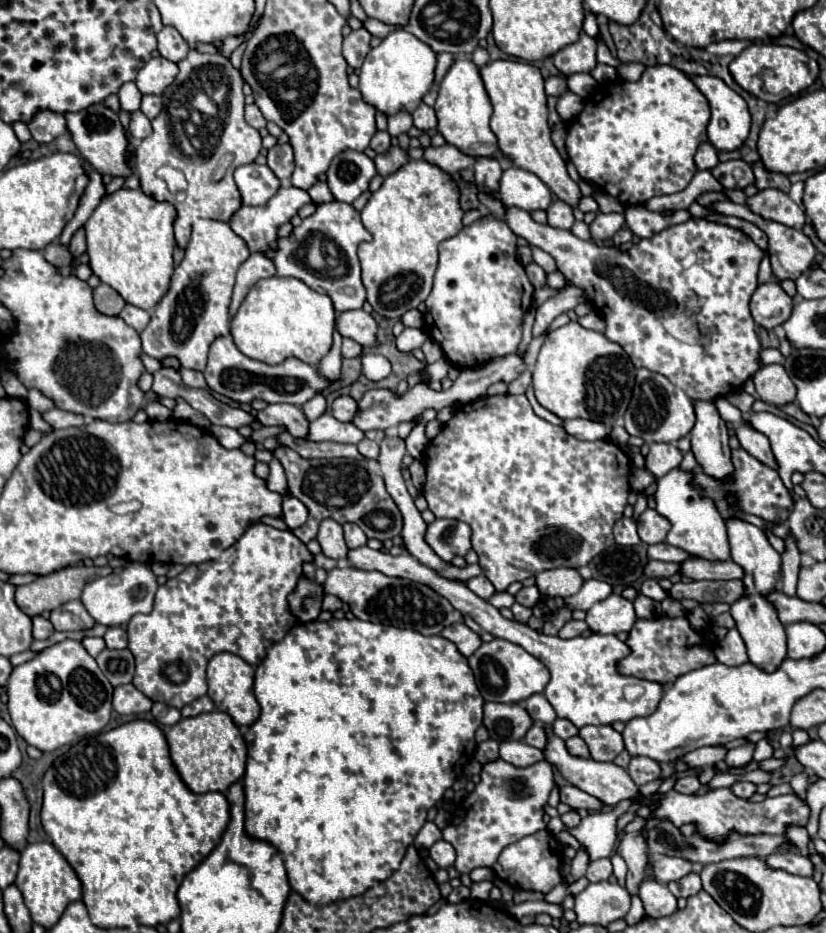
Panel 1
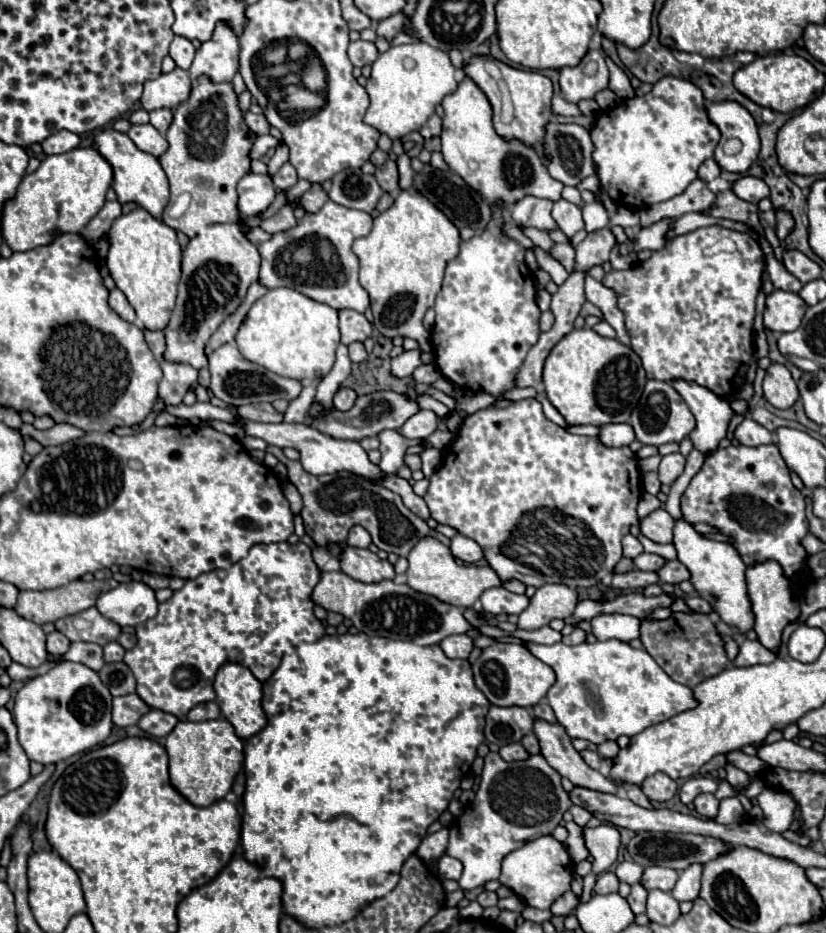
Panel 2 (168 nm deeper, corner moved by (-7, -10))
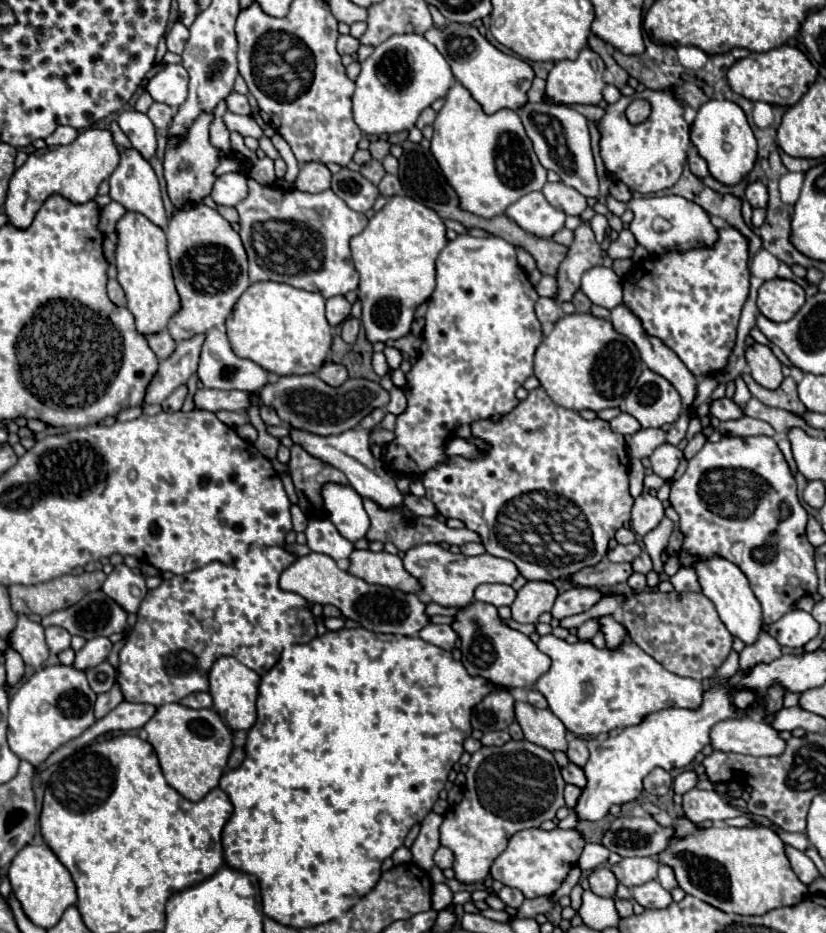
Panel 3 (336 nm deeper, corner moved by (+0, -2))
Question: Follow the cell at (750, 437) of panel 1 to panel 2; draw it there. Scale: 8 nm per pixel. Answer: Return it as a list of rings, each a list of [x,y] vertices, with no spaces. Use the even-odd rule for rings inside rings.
[[[744,418],[744,422],[734,430],[734,436],[740,444],[744,446],[764,446],[764,444],[772,444],[772,432],[768,432],[764,426],[760,426],[758,422],[754,422],[752,418]]]

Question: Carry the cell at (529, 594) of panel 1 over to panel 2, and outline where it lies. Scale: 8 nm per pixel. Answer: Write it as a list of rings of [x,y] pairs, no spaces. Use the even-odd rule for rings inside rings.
[[[496,586],[496,588],[488,588],[482,592],[480,596],[482,608],[494,616],[498,614],[520,614],[526,610],[526,606],[530,604],[528,596],[518,596],[508,592],[504,586]]]

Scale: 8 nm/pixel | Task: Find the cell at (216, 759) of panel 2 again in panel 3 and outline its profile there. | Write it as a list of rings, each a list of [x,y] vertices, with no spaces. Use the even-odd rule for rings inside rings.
[[[163,704],[155,710],[155,716],[143,726],[143,730],[147,732],[147,742],[157,752],[167,784],[183,798],[197,802],[219,784],[233,750],[233,738],[231,730],[215,710],[193,710],[181,704]]]

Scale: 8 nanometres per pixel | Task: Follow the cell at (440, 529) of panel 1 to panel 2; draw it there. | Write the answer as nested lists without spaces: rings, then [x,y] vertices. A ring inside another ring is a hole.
[[[456,534],[450,540],[450,552],[452,552],[454,558],[458,558],[458,560],[462,560],[466,564],[484,558],[482,556],[482,548],[474,540],[470,540],[468,536],[462,536],[462,534]]]

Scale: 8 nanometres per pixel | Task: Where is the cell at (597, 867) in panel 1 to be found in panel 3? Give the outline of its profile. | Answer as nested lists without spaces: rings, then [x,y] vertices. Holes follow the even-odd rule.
[[[607,866],[593,870],[591,876],[589,876],[589,884],[591,884],[591,890],[597,896],[603,896],[603,898],[613,898],[615,896],[617,878],[613,876],[613,872]]]

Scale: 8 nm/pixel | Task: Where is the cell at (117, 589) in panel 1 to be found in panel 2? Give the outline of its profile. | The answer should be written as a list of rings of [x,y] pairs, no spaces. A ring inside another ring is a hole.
[[[122,582],[118,588],[100,594],[96,608],[118,626],[138,626],[156,616],[158,600],[148,584]]]

